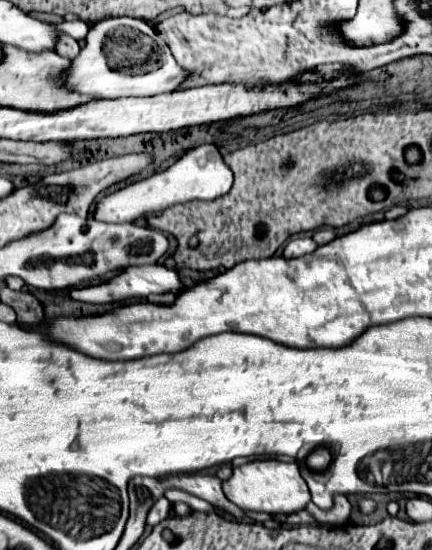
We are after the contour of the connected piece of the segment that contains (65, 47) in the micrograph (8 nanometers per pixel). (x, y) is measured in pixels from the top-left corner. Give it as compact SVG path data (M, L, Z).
M59 36L59 40L57 40L55 48L57 48L57 52L59 52L61 56L73 58L73 56L77 56L77 52L73 52L75 44L77 44L77 42L75 42L71 36Z

